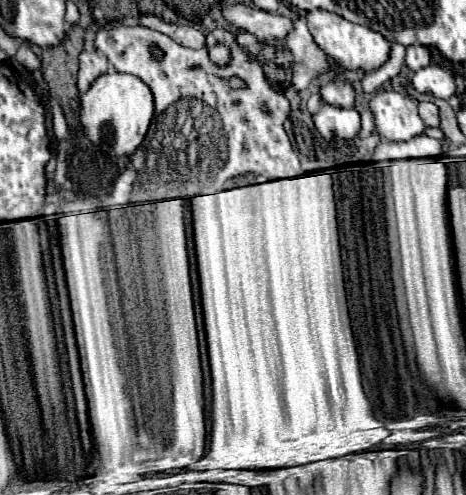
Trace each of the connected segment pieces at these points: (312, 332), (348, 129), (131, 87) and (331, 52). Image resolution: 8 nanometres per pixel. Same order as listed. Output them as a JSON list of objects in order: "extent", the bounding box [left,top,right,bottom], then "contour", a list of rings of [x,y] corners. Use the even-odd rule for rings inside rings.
[{"extent":[191,172,441,470],"contour":[[[311,172],[297,178],[273,180],[265,184],[253,184],[233,190],[223,190],[209,196],[191,198],[193,206],[193,230],[195,230],[195,252],[201,280],[201,298],[203,298],[203,316],[207,328],[207,346],[209,346],[209,362],[213,376],[213,404],[211,404],[211,444],[209,452],[195,462],[191,470],[213,469],[247,469],[269,470],[269,468],[289,468],[301,466],[325,458],[339,458],[345,454],[371,450],[375,444],[383,440],[385,446],[407,446],[415,442],[425,442],[429,438],[437,438],[441,434],[439,428],[429,430],[399,430],[391,432],[383,428],[379,420],[373,418],[369,400],[361,386],[359,360],[353,342],[353,332],[349,324],[349,312],[345,302],[343,288],[343,272],[341,272],[341,254],[339,254],[339,236],[337,236],[337,220],[335,220],[335,202],[331,190],[331,176],[327,172]]]},{"extent":[313,104,359,140],"contour":[[[323,104],[321,110],[313,116],[313,122],[325,140],[351,140],[359,132],[359,112],[355,108],[343,110],[337,106]]]},{"extent":[79,70,153,156],"contour":[[[111,70],[99,76],[91,88],[79,96],[79,120],[85,136],[99,148],[111,148],[117,156],[133,154],[143,142],[153,118],[153,94],[137,76]]]},{"extent":[307,10,391,72],"contour":[[[313,10],[307,14],[307,28],[313,36],[313,42],[319,46],[321,52],[325,52],[325,56],[333,62],[337,62],[343,68],[349,70],[365,70],[371,72],[375,68],[379,68],[381,64],[385,64],[385,60],[389,58],[389,50],[391,44],[387,38],[383,38],[379,32],[373,32],[367,26],[361,24],[353,24],[333,12],[325,12],[325,10]]]}]

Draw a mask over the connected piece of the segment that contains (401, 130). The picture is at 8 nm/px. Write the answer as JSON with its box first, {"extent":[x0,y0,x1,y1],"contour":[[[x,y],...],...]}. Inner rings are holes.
{"extent":[369,90,425,140],"contour":[[[379,90],[369,100],[369,110],[375,118],[375,130],[387,140],[409,140],[425,130],[423,120],[417,114],[417,102],[405,92]]]}

